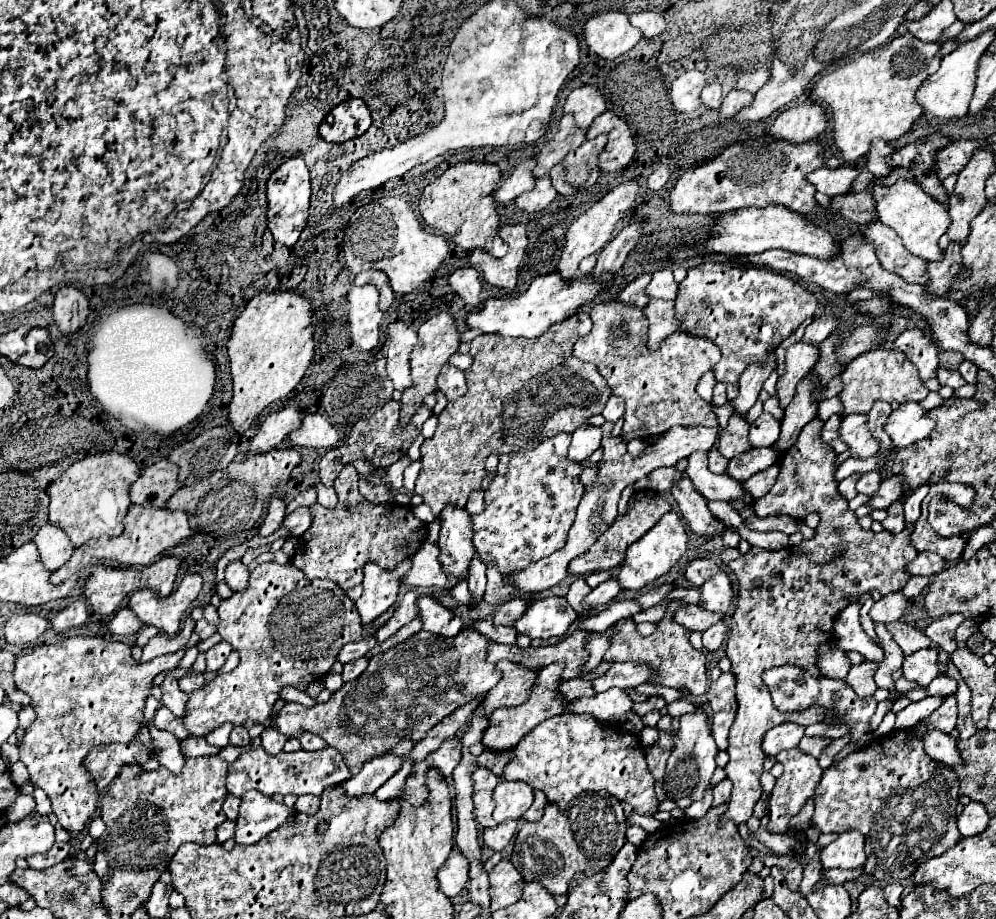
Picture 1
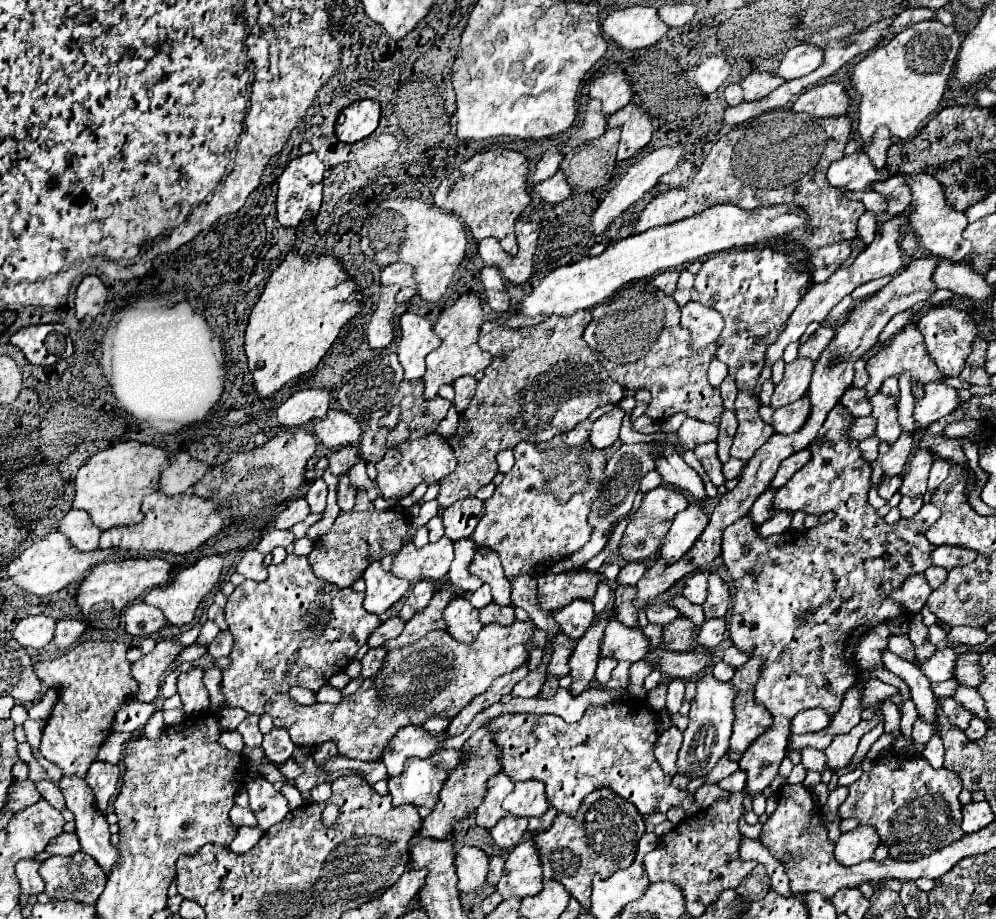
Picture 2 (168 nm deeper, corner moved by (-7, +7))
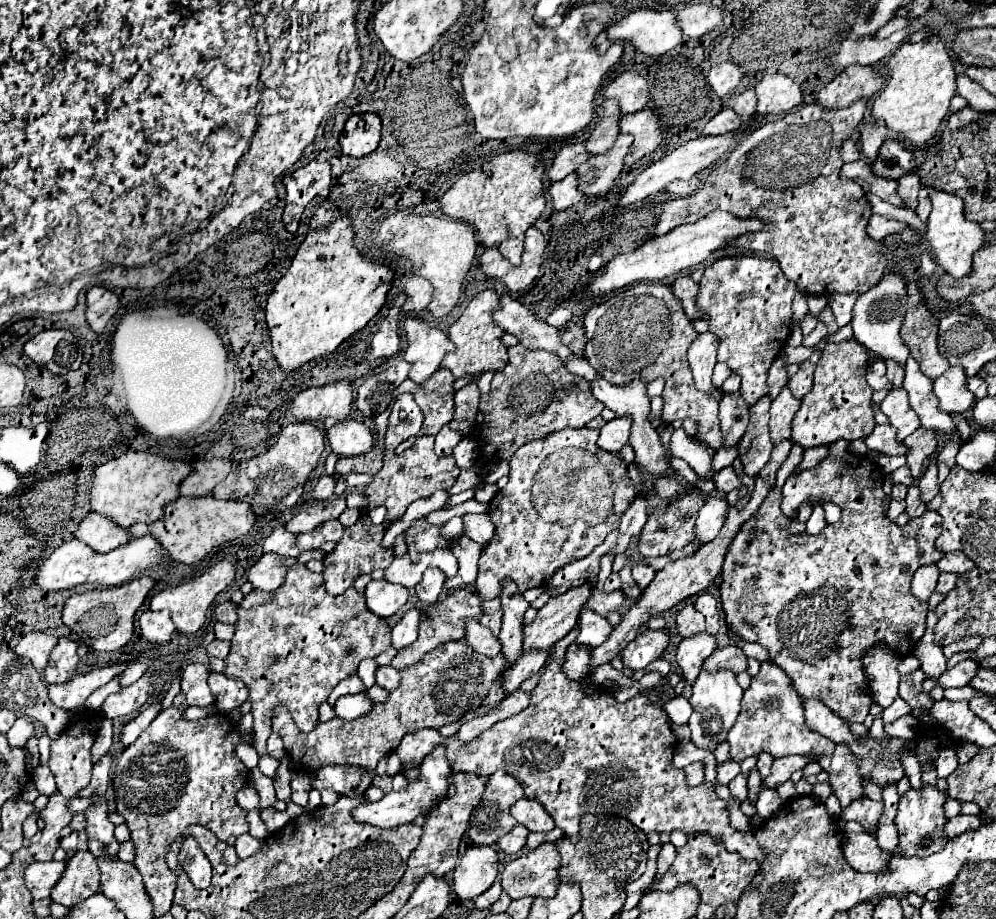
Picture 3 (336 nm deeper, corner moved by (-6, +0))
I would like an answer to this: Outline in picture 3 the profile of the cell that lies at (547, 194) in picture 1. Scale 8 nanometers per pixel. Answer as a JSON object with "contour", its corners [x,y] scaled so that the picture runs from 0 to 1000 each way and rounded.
{"contour":[[[571,189],[567,196],[555,198],[553,205],[551,205],[551,211],[555,215],[557,229],[567,229],[567,226],[579,222],[585,215],[585,209],[581,207],[579,189]]]}

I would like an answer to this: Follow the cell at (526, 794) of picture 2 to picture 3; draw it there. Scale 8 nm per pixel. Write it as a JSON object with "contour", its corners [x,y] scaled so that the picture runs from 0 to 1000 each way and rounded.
{"contour":[[[523,868],[513,877],[515,890],[525,897],[531,905],[551,905],[557,901],[555,890],[547,884],[547,879],[533,868]]]}

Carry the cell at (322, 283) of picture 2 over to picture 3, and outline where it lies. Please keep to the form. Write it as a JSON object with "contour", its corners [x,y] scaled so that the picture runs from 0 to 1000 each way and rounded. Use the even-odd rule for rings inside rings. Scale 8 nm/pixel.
{"contour":[[[346,231],[342,237],[338,237],[336,242],[332,242],[330,246],[326,246],[326,248],[318,248],[316,236],[313,237],[311,243],[310,255],[308,255],[308,259],[306,259],[306,263],[302,266],[302,270],[298,272],[298,276],[296,276],[296,281],[294,281],[294,285],[292,285],[292,289],[290,289],[290,294],[286,296],[286,300],[276,309],[276,316],[274,316],[274,320],[270,322],[270,329],[268,329],[268,355],[270,355],[270,363],[272,363],[272,374],[274,374],[274,387],[276,387],[276,392],[282,396],[282,400],[284,403],[298,403],[300,398],[304,398],[306,394],[310,394],[310,392],[314,392],[314,390],[320,390],[320,387],[324,387],[324,385],[330,385],[330,383],[334,383],[342,372],[346,372],[352,363],[356,363],[356,361],[360,361],[362,357],[366,357],[368,355],[368,350],[385,335],[385,331],[387,331],[387,324],[389,324],[389,318],[391,318],[391,311],[393,311],[393,307],[389,309],[389,311],[364,311],[364,307],[362,307],[362,285],[364,285],[364,281],[362,281],[362,276],[358,274],[358,270],[356,270],[356,266],[354,266],[354,259],[356,259],[356,252],[354,252],[354,239],[352,239],[352,235],[350,235],[350,231]],[[360,311],[364,311],[364,313],[368,313],[370,316],[370,320],[360,320],[358,318],[358,313]]]}

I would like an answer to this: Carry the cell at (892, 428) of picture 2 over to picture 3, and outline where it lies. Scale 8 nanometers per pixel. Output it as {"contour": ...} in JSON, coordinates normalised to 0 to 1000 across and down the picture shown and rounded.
{"contour":[[[907,422],[895,424],[891,429],[891,433],[885,437],[885,448],[895,457],[895,464],[901,468],[903,481],[907,481],[913,472],[917,472],[925,464],[921,448],[915,444],[911,435],[911,424]]]}

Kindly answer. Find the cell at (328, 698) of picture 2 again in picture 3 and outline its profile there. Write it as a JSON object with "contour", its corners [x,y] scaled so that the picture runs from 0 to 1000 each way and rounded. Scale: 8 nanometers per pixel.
{"contour":[[[360,753],[354,757],[342,757],[336,766],[336,775],[344,783],[356,783],[360,779],[370,777],[374,773],[374,766],[377,764],[366,753]]]}

